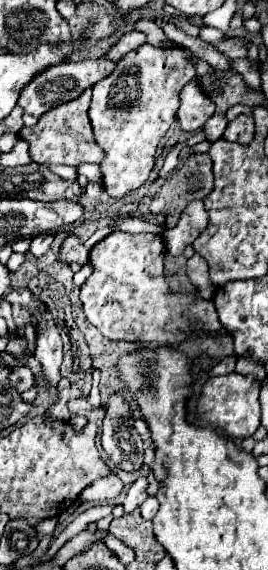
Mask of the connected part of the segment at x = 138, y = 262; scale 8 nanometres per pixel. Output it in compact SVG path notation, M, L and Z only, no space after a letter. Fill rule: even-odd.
M112 232L90 250L94 272L80 288L84 314L102 336L110 340L136 340L142 344L178 344L190 336L192 328L210 334L222 330L212 300L198 298L196 302L192 296L168 296L170 290L162 274L166 248L160 236L121 236L117 233L122 232Z

